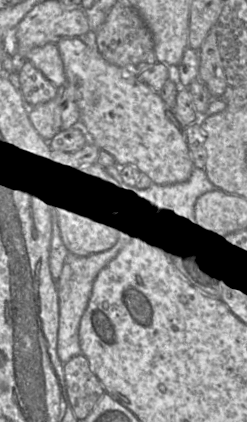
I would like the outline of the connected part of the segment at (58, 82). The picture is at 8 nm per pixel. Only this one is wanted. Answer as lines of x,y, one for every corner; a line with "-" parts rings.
48,43
32,49
25,60
40,70
56,88
61,89
66,85
64,66
56,44

